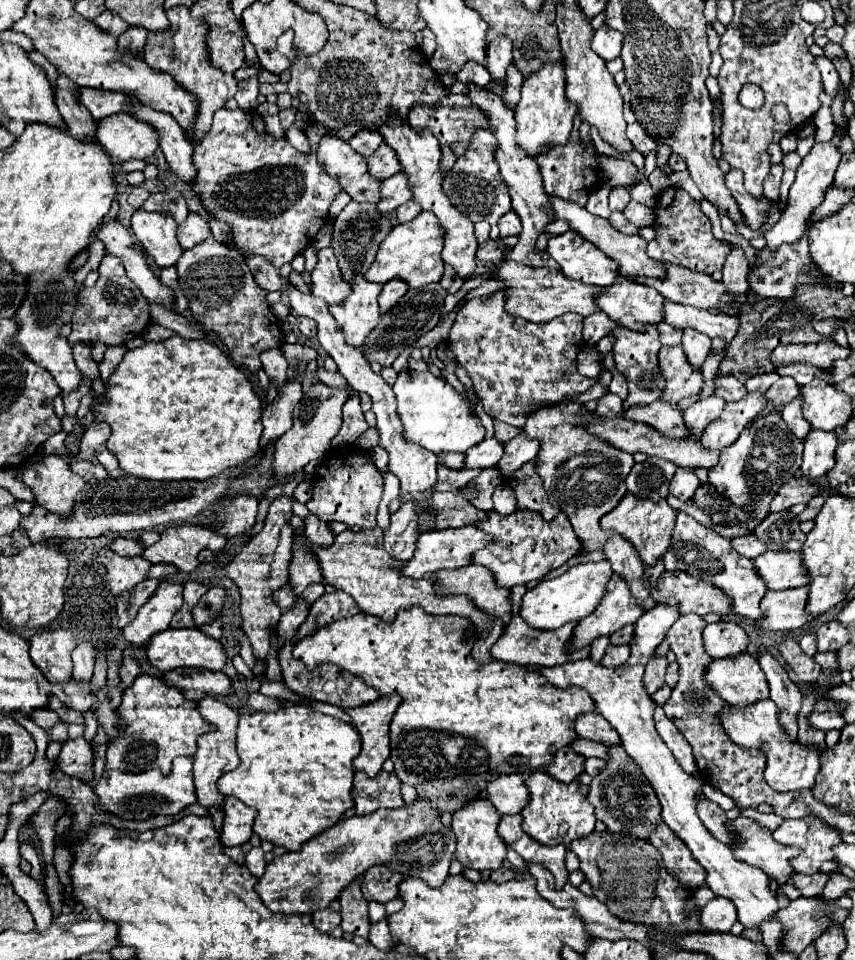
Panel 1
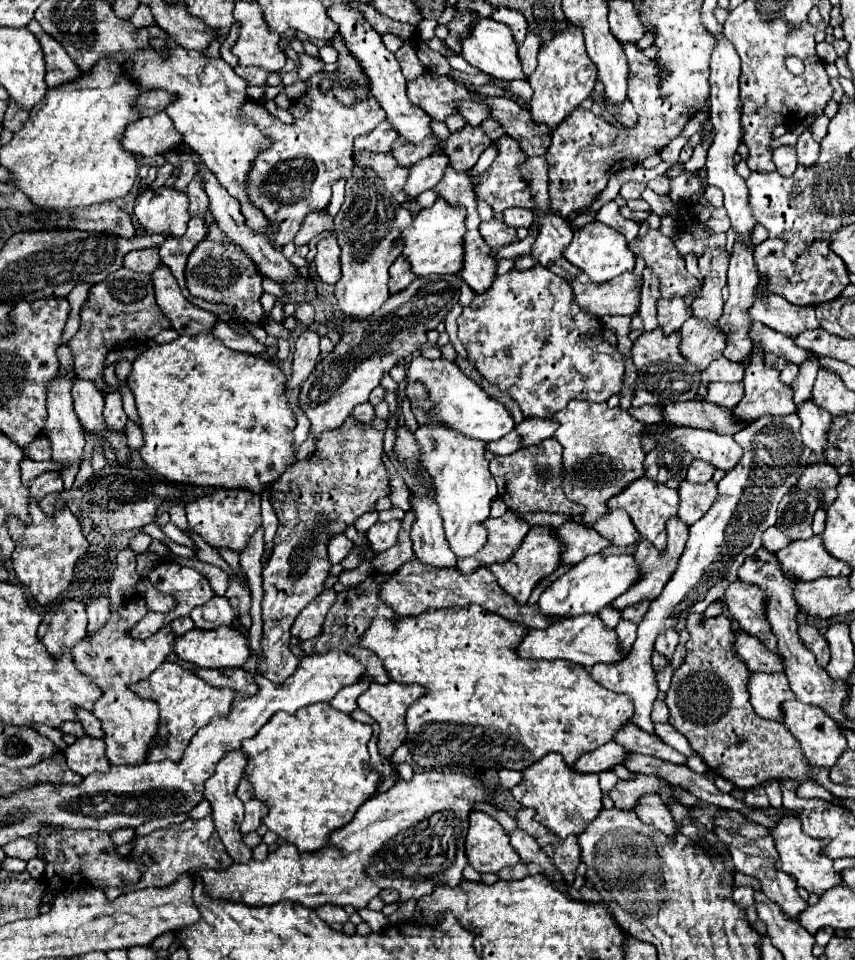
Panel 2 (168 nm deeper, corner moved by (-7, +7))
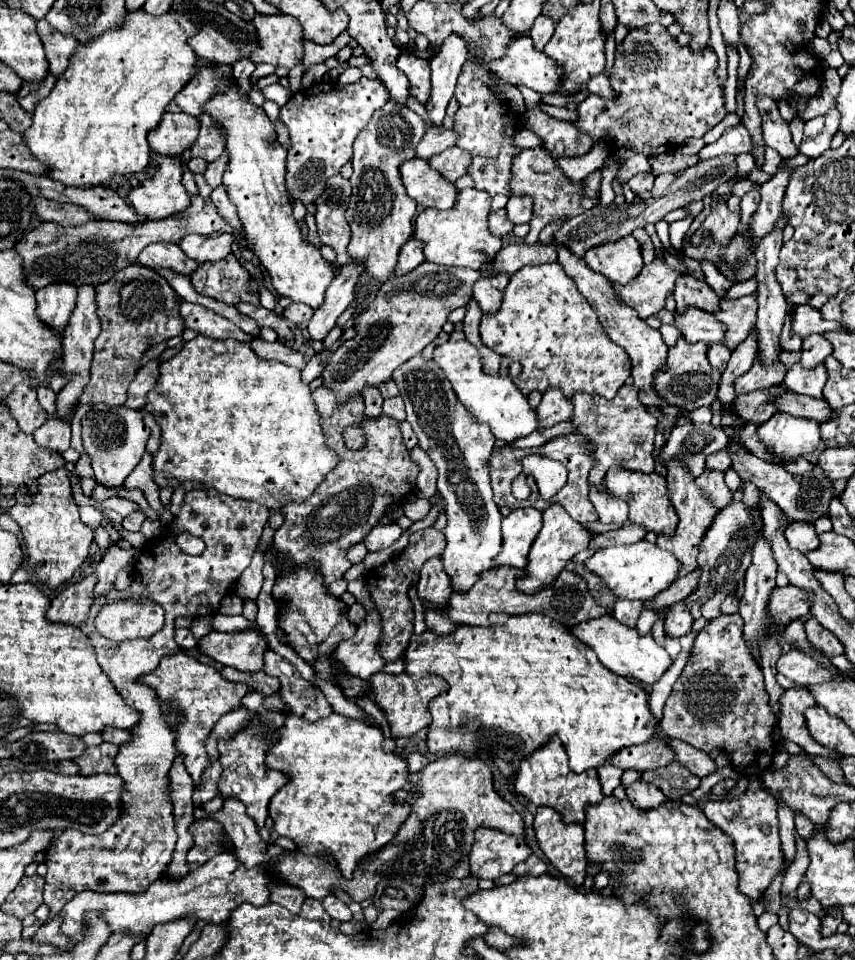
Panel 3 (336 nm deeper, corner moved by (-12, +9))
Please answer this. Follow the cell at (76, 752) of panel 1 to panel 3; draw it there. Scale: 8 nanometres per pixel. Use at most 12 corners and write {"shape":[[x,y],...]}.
{"shape":[[88,746],[74,762],[82,776],[116,774],[118,746]]}

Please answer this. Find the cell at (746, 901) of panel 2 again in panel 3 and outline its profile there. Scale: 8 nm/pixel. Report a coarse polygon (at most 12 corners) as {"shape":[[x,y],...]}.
{"shape":[[744,796],[702,810],[736,846],[738,890],[764,894],[784,864],[776,800]]}

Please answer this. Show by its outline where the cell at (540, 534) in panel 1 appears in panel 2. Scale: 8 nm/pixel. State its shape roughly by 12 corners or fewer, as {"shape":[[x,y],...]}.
{"shape":[[567,522],[557,530],[561,564],[599,554],[609,540],[593,528]]}

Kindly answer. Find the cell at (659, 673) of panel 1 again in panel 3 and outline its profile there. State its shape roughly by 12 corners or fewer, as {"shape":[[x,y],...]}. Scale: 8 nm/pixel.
{"shape":[[680,602],[670,606],[664,632],[680,638],[690,632],[690,612]]}

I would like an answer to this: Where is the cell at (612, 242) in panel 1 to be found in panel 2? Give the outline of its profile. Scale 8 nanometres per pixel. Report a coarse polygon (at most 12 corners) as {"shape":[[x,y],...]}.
{"shape":[[659,230],[629,244],[659,276],[663,298],[699,296],[671,238]]}

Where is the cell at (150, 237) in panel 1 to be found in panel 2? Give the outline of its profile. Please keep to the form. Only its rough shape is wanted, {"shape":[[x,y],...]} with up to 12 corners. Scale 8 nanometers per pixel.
{"shape":[[161,186],[137,198],[147,232],[181,238],[191,220],[185,192]]}

